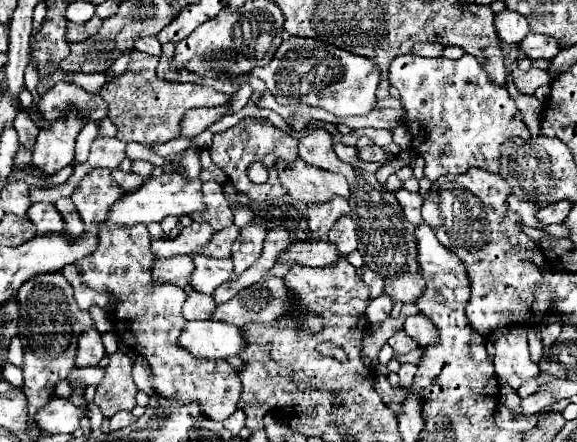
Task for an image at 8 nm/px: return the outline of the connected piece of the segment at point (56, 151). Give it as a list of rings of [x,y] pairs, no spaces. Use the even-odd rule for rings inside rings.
[[[76,110],[66,120],[50,122],[50,128],[40,130],[32,154],[32,166],[54,176],[64,166],[74,164],[74,142],[80,130],[82,118]]]

